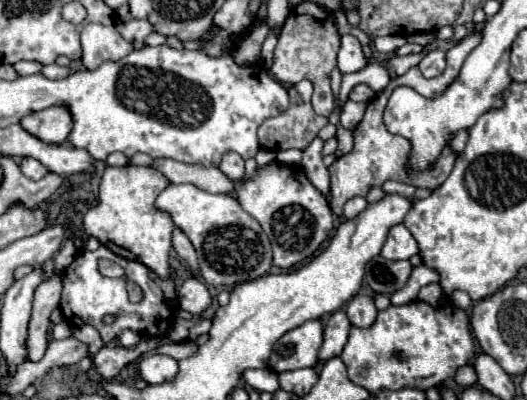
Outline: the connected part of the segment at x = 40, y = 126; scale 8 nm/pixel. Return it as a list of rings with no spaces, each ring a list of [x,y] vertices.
[[[56,105],[42,109],[42,113],[30,113],[30,117],[24,117],[20,125],[46,143],[64,143],[72,129],[72,115],[68,107]]]

